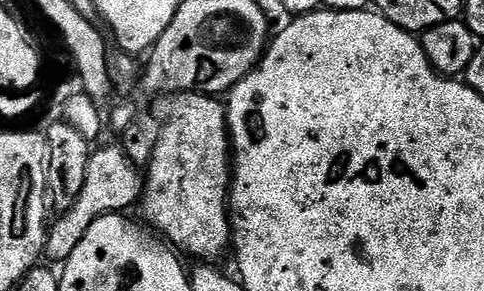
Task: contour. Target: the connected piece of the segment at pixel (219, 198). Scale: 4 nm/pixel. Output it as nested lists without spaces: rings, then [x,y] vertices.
[[[175,92],[160,97],[154,106],[153,114],[162,125],[151,161],[145,166],[145,185],[141,195],[143,214],[176,251],[199,258],[195,260],[219,260],[215,258],[221,257],[226,250],[228,253],[233,242],[229,213],[233,151],[224,103],[210,94]]]

